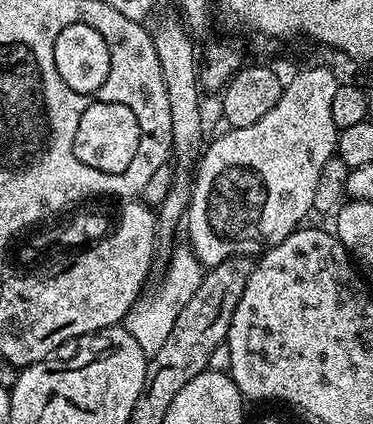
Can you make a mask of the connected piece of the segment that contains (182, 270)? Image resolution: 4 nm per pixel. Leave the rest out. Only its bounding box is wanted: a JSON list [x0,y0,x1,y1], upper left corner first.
[123,245,205,356]

